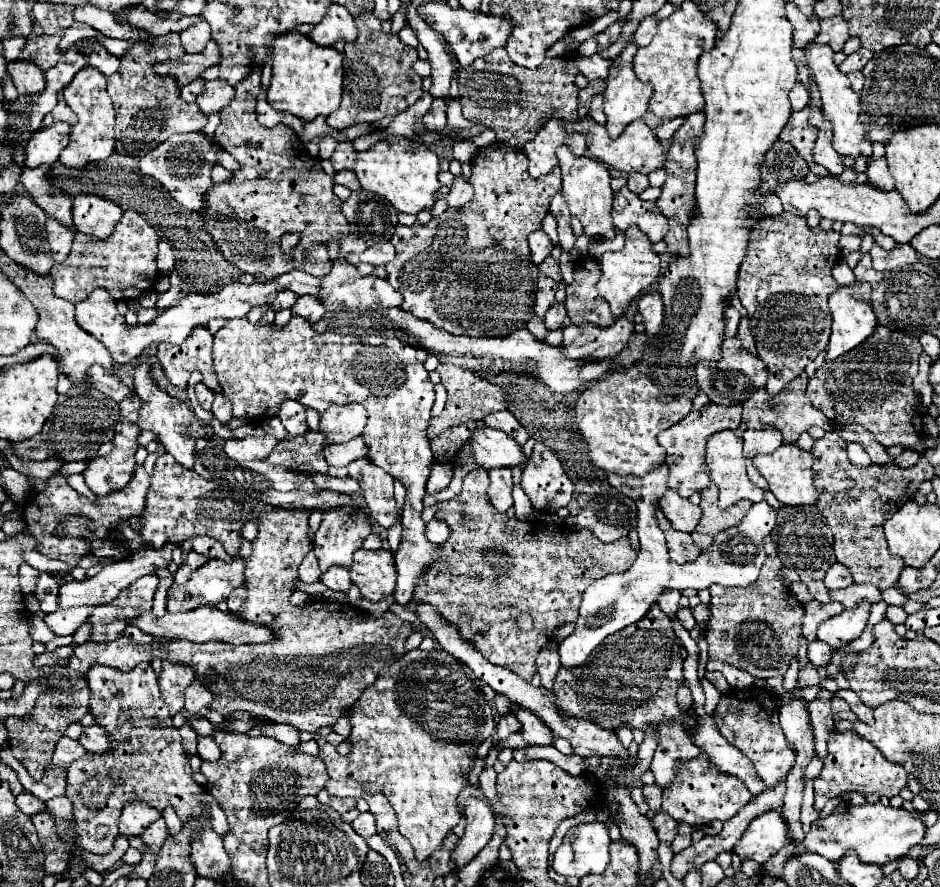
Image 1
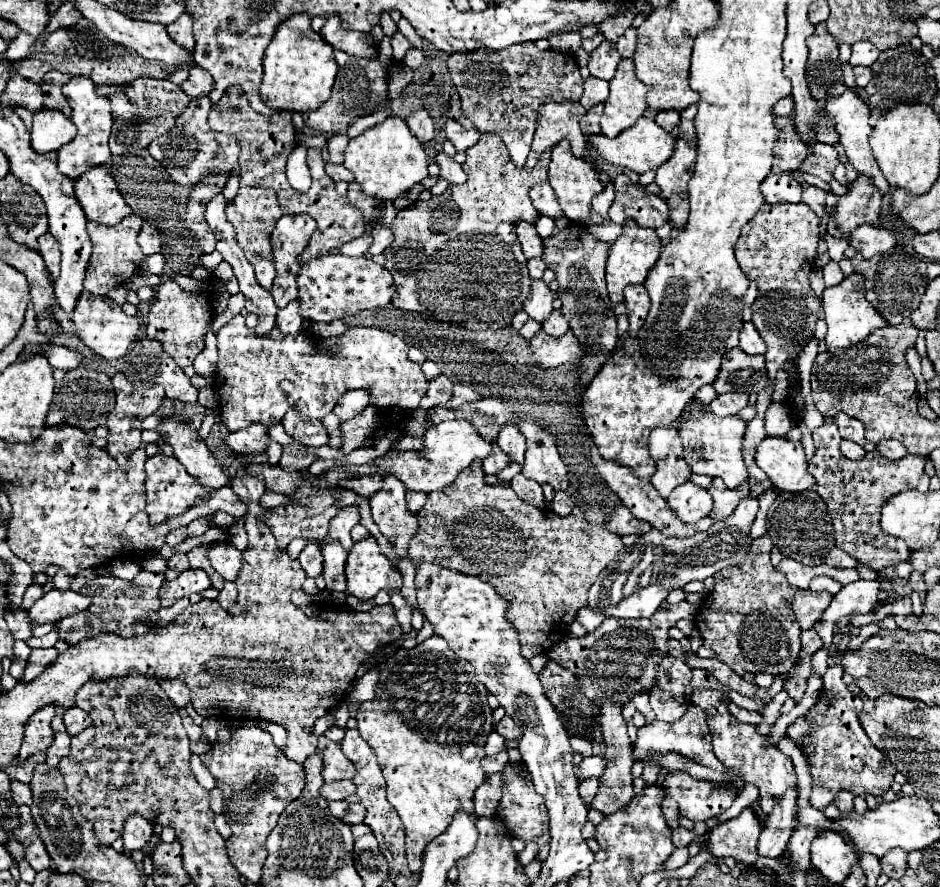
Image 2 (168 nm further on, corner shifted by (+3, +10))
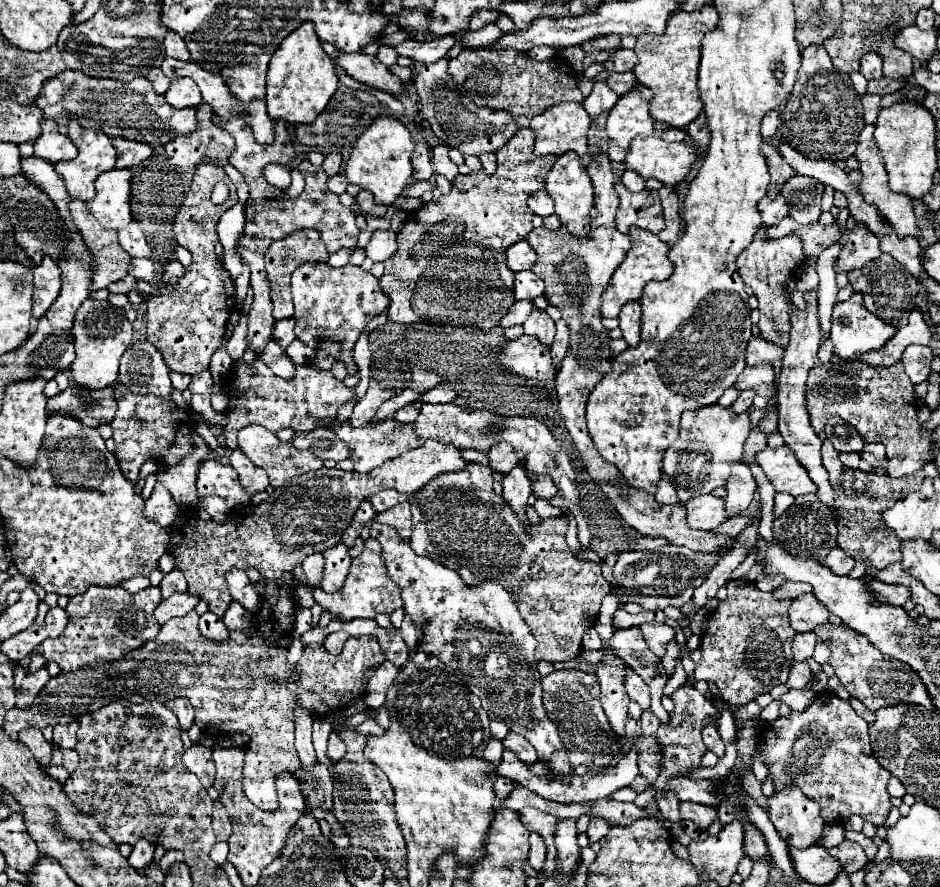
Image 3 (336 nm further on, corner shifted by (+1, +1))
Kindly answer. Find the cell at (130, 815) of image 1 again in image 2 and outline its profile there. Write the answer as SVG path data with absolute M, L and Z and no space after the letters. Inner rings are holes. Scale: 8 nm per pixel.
M131 815L125 823L125 831L121 835L123 843L125 843L125 853L143 849L145 843L151 839L153 835L153 825L149 825L147 819L143 819L141 815Z

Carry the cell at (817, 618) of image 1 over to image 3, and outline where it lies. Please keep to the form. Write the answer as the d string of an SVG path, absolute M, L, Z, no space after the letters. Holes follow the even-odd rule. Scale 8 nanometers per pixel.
M805 594L793 600L789 608L789 622L795 632L813 632L817 626L827 624L829 610L813 594Z

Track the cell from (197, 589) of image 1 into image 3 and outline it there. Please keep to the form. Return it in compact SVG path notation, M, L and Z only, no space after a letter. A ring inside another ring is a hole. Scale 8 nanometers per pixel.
M179 592L179 594L171 594L167 600L163 600L157 608L155 608L155 618L159 624L165 624L169 618L173 616L185 616L187 612L191 612L197 602L201 598L189 592Z

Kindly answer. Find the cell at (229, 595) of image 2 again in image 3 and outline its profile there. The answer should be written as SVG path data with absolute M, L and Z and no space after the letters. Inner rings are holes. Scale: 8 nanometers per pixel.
M231 602L231 606L227 608L227 612L223 614L221 622L229 630L247 630L247 626L251 626L251 616L247 614L247 610L241 604Z

